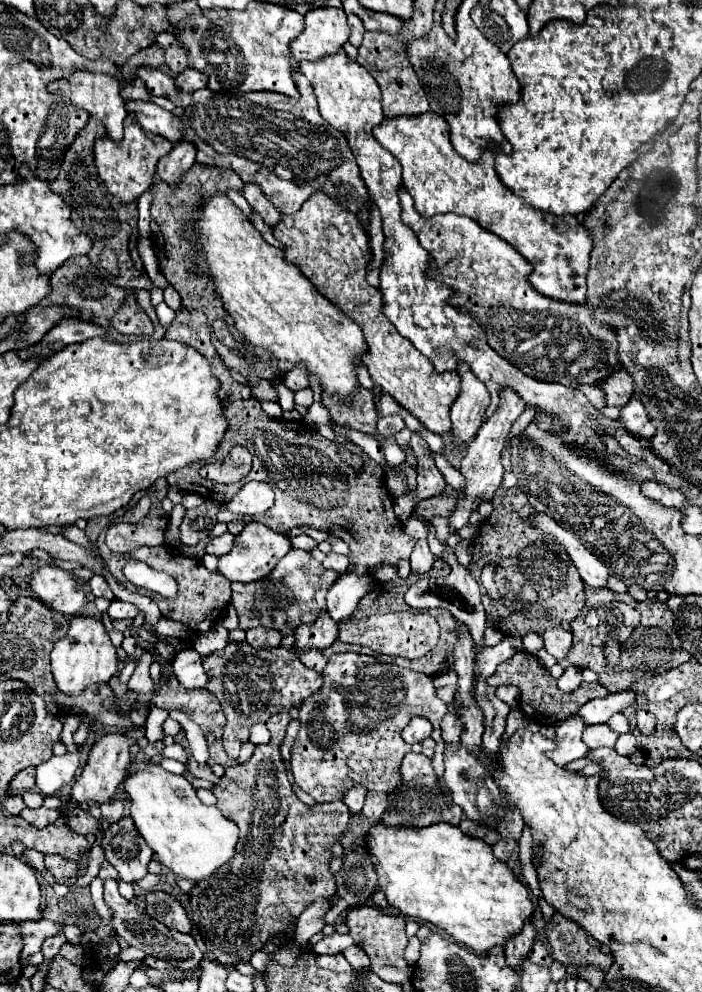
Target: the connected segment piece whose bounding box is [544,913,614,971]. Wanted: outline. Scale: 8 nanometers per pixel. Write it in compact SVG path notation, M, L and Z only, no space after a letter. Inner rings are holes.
M554 913L552 919L544 923L544 933L552 949L550 955L564 965L592 963L592 965L598 965L602 971L608 971L614 961L612 957L600 953L598 947L590 947L586 941L588 933L580 925L576 925L572 919L560 913Z

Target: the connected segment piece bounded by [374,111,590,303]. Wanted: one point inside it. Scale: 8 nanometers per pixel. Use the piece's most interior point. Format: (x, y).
(558, 248)

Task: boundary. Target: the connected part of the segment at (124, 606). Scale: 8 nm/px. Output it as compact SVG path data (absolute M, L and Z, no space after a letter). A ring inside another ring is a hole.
M114 599L110 603L108 615L110 615L110 619L130 619L132 621L138 615L138 607L132 603L124 603L120 599Z

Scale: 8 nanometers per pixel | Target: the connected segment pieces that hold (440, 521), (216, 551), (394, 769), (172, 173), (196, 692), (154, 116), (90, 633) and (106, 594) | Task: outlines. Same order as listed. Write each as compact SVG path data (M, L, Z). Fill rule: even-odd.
M434 516L431 519L431 523L435 527L436 536L442 544L446 544L446 539L450 535L448 527L448 517Z
M224 533L224 535L220 535L220 537L214 537L208 545L206 545L206 553L212 553L212 555L224 555L224 553L228 553L230 549L232 549L232 545L234 545L234 535L230 535L230 533Z
M344 653L330 657L322 673L324 687L300 705L300 731L292 745L290 765L296 785L318 803L338 801L354 785L392 793L400 781L402 759L410 753L410 745L402 741L400 731L414 715L430 719L434 727L440 727L446 715L446 703L436 697L428 675L400 667L398 679L392 679L392 675L380 679L380 667L384 663L370 655ZM356 679L360 679L358 699L350 699L354 691L348 689L348 683L356 683Z
M180 141L172 147L172 151L158 161L158 177L166 183L178 183L180 177L192 167L196 161L196 147L192 141Z
M174 675L170 677L168 683L162 683L160 687L160 693L152 699L152 707L162 707L162 709L180 709L184 711L196 725L200 725L200 729L204 731L206 735L206 741L208 741L208 749L210 749L210 759L208 763L212 763L212 759L222 759L224 757L224 749L222 749L222 725L224 725L224 713L222 713L222 707L218 703L218 699L208 693L206 689L186 689L186 687L180 687L180 683L174 679Z
M126 101L126 111L134 113L134 117L138 117L138 123L140 123L140 127L144 127L144 131L160 133L172 143L182 139L182 133L184 133L182 119L176 117L174 113L158 107L156 103L152 103L152 101L148 101L148 103Z
M76 615L70 619L70 629L64 639L56 641L52 649L52 673L60 691L68 695L78 695L84 687L92 683L108 683L116 675L118 655L116 647L110 641L110 633L104 623L96 617Z
M94 575L94 577L88 581L88 585L90 585L94 597L104 597L104 599L110 599L110 601L114 599L112 589L110 589L108 581L106 581L102 575Z

